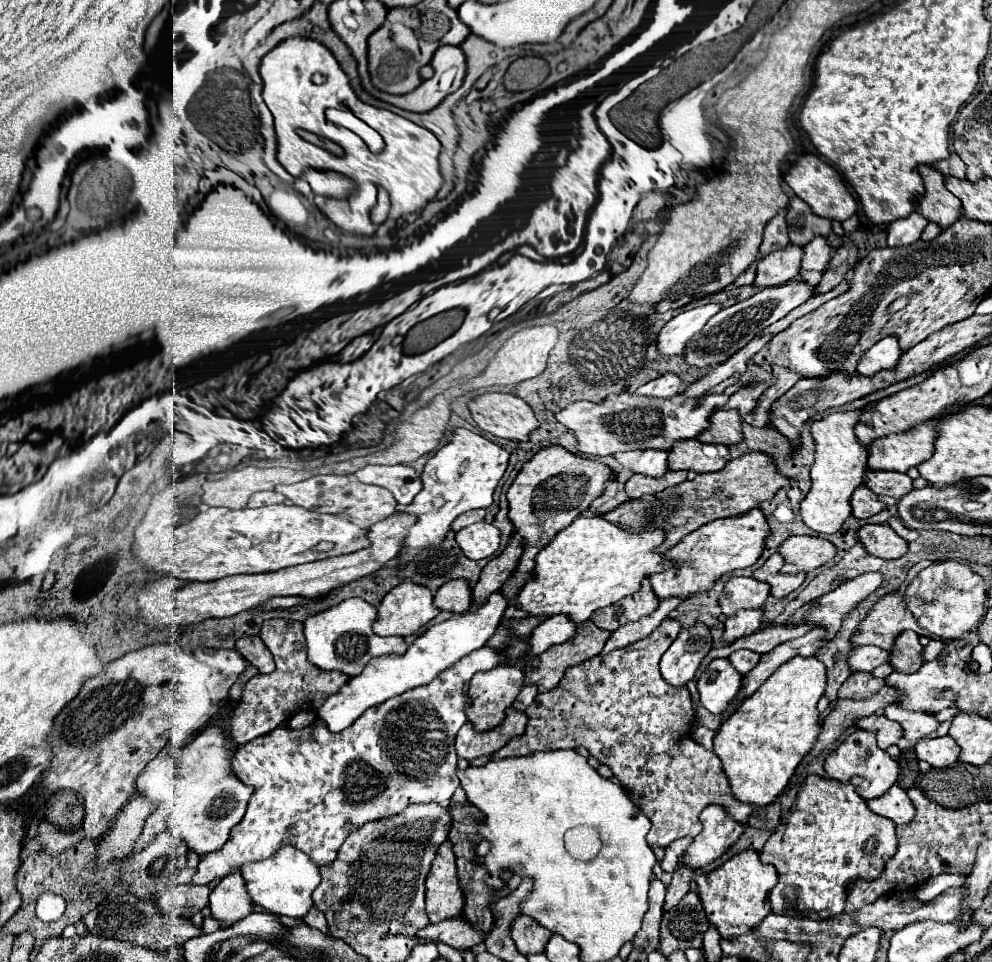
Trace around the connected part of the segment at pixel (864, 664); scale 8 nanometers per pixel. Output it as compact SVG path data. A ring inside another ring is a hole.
M858 646L854 654L850 654L852 672L872 672L874 668L890 662L890 650L882 650L878 646Z

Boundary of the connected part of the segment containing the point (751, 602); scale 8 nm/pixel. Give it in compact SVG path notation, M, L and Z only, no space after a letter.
M744 576L732 578L720 596L722 614L734 616L738 610L760 610L766 604L768 596L770 586L766 586L764 582Z

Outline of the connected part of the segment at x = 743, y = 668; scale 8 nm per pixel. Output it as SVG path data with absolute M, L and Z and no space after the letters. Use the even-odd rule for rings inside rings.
M738 650L734 654L730 654L728 658L732 662L732 666L740 672L740 674L748 674L760 660L760 654L758 652L752 652L752 650Z

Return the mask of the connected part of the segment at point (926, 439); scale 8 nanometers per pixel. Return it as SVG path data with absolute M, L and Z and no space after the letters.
M936 420L918 424L904 434L876 438L868 446L868 470L872 472L908 472L908 468L926 462L934 452Z

